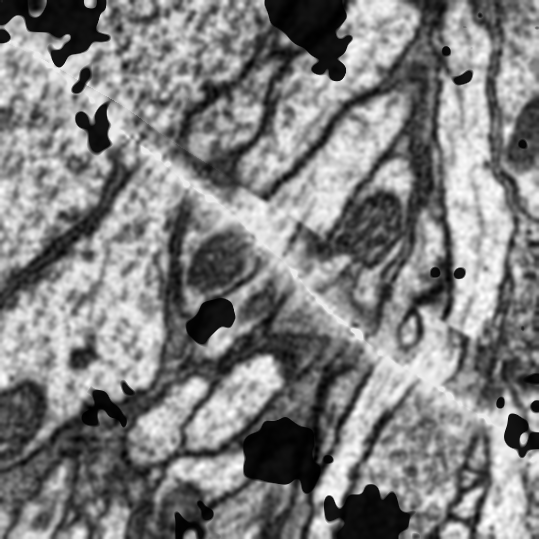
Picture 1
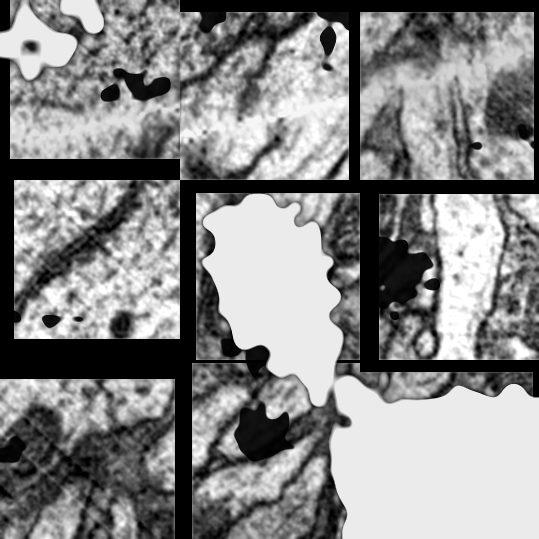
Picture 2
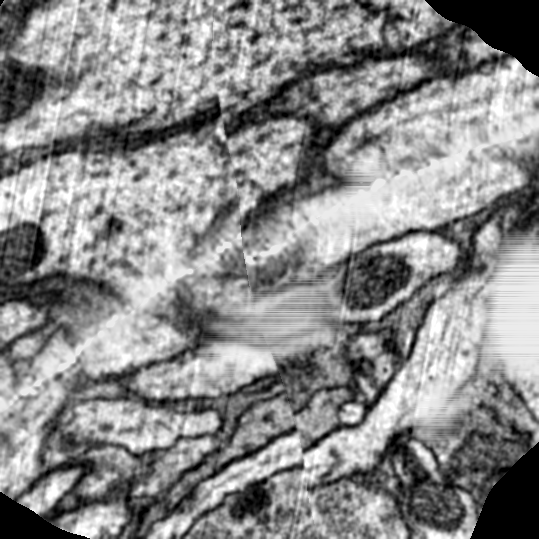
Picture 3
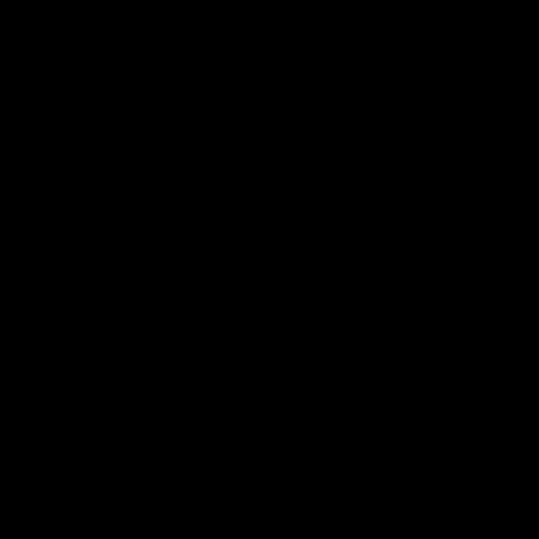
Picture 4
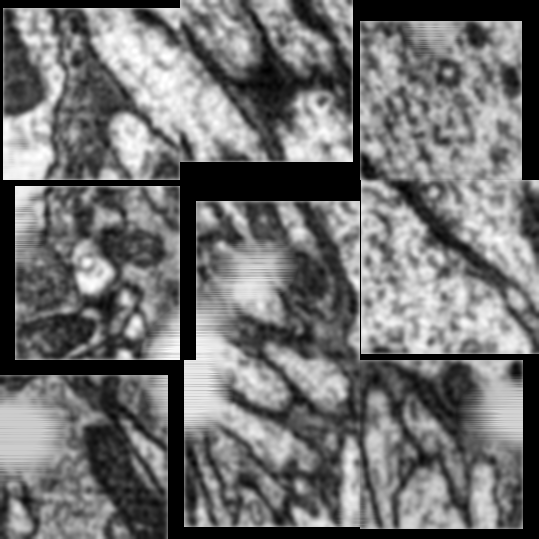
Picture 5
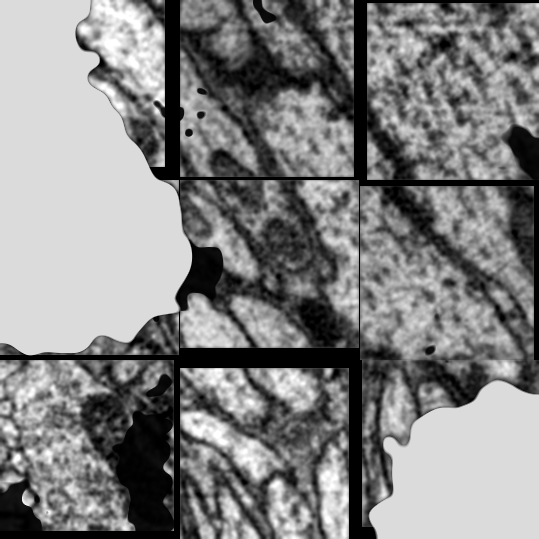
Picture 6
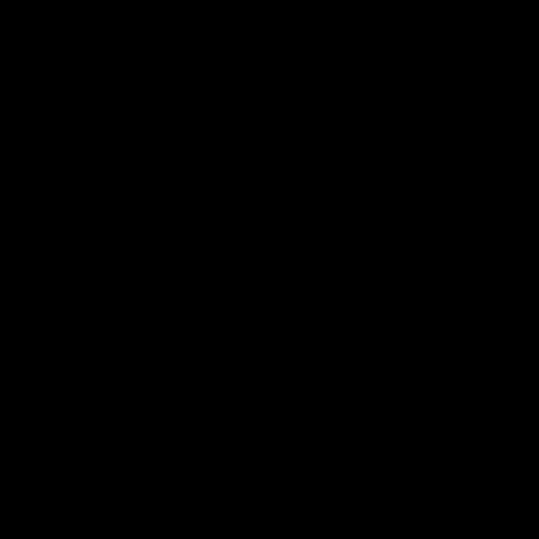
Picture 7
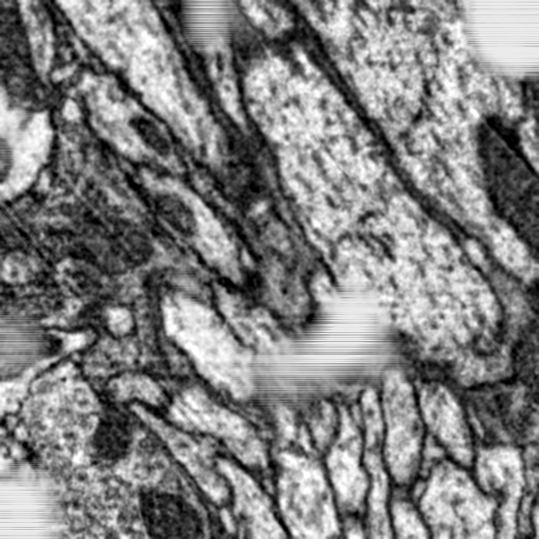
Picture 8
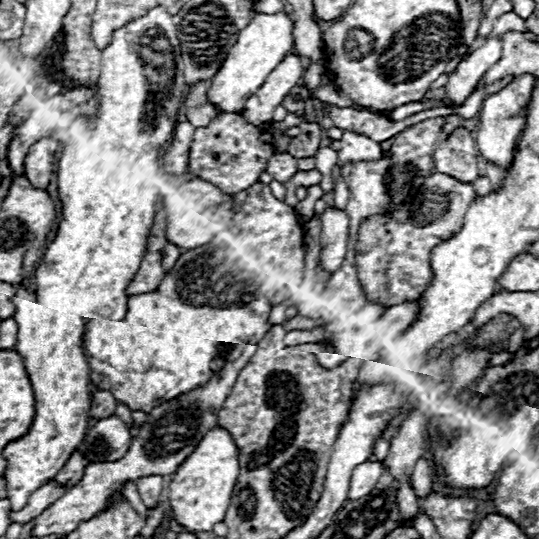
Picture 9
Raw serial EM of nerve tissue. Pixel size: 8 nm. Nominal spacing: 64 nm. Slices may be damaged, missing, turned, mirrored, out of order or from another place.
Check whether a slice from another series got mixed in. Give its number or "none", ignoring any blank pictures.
9

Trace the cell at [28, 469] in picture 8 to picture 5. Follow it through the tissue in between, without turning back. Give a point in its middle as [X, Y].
[14, 487]

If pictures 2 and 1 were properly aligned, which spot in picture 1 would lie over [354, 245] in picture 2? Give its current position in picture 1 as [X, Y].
[367, 244]

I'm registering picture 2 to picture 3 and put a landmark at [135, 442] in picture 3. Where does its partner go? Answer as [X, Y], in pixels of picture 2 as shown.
[269, 491]

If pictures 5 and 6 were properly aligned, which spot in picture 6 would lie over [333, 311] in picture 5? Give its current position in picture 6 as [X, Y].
[318, 278]

